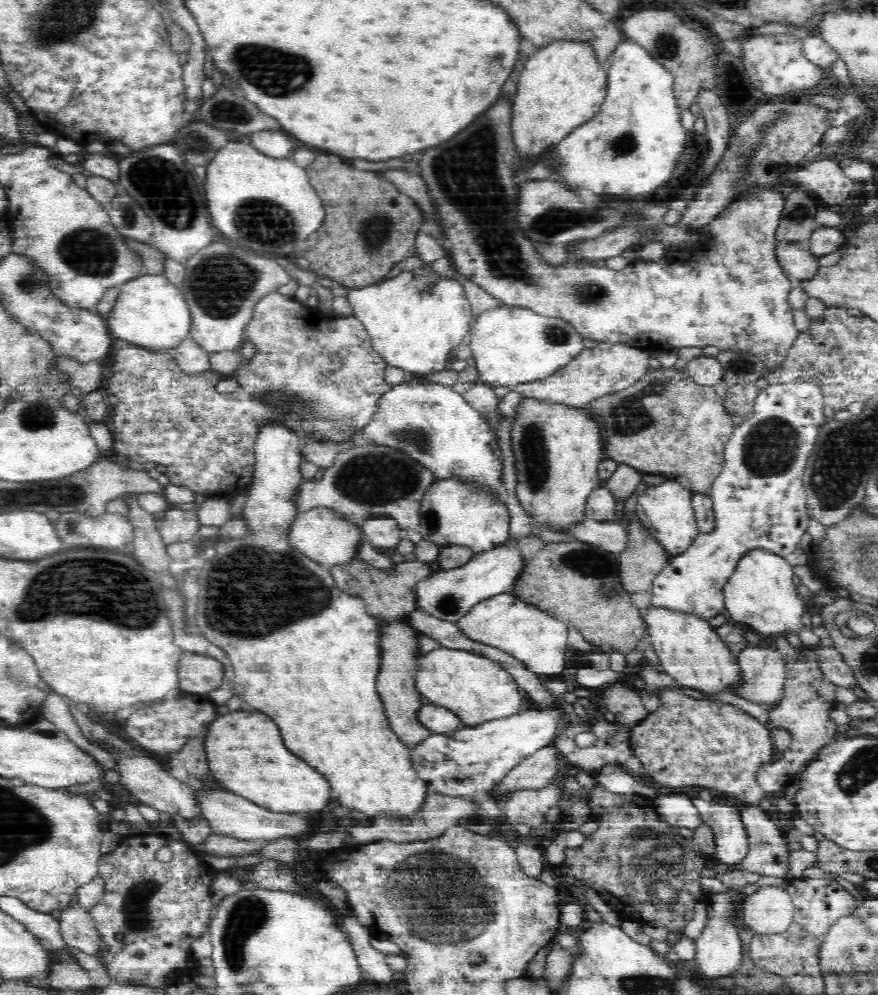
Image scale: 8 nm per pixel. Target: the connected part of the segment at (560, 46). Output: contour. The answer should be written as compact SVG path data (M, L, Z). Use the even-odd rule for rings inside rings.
M564 41L537 49L532 58L525 62L513 96L511 130L516 150L524 156L538 156L554 148L572 130L599 114L607 88L604 70L606 67L597 61L594 49L588 43Z

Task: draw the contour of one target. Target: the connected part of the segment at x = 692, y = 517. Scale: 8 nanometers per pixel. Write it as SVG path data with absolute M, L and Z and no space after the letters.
M676 479L668 480L658 485L648 486L643 494L638 495L637 503L645 510L656 540L659 540L670 555L684 552L689 544L701 533L697 526L695 509L692 504L693 492L688 490Z

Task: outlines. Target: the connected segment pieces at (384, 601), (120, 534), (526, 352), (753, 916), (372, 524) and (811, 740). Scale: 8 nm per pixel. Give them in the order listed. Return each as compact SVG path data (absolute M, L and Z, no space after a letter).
M358 558L344 564L333 565L330 569L335 580L338 581L339 587L344 592L359 597L371 616L377 616L381 613L383 616L405 616L408 614L412 608L416 608L418 582L435 573L430 563L422 562L416 558L398 563L397 569L391 575L390 573L382 573Z
M72 510L56 517L54 530L66 544L106 544L106 546L131 546L133 526L126 515L104 512L98 516L86 516Z
M508 304L493 305L476 314L465 334L464 343L472 352L470 363L478 371L477 382L489 387L512 387L524 382L533 382L551 376L554 370L568 364L585 348L583 338L576 333L572 324L559 318L541 316L531 308L510 306Z
M784 885L760 886L758 890L741 901L740 912L742 913L742 925L749 927L758 933L778 933L789 928L793 918L794 904L793 897Z
M387 515L365 520L363 531L366 541L383 548L396 548L402 539L407 538L406 530L400 528L399 521Z
M786 638L776 641L776 651L780 659L784 661L785 693L782 700L769 711L769 722L776 729L782 729L790 733L790 744L782 750L782 758L768 760L758 764L754 779L760 785L760 789L767 795L774 792L781 794L787 784L788 778L800 772L802 768L813 758L817 749L822 744L828 744L841 734L841 727L832 718L832 710L842 707L836 699L838 685L830 682L819 663L819 651L802 645L801 649L794 648Z

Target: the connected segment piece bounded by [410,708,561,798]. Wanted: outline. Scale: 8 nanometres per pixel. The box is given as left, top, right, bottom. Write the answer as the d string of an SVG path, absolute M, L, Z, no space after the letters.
M522 710L512 716L463 725L448 732L433 732L410 747L410 758L427 792L452 797L486 796L523 758L551 745L558 734L559 710Z

